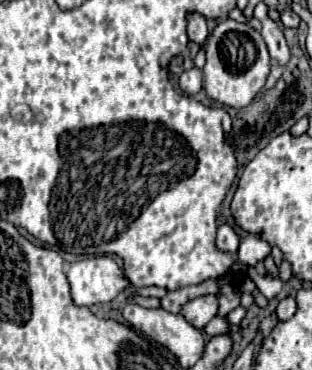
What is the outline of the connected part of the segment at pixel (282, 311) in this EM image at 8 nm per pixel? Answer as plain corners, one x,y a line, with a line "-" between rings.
284,298
284,300
280,300
280,304
278,304
278,308
276,308
276,314
278,314
278,320
280,320
280,322
290,320
290,318
296,314
296,302
294,302
294,298

